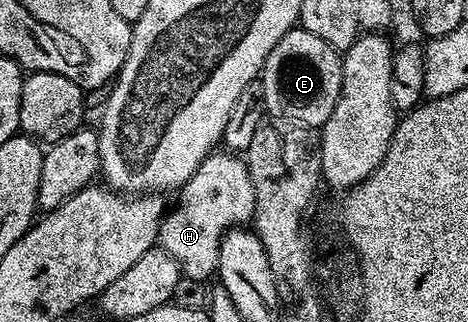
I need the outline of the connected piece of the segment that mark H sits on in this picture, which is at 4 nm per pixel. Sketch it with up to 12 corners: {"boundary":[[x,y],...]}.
{"boundary":[[214,150],[166,210],[184,278],[217,275],[221,238],[253,222],[249,164]]}

